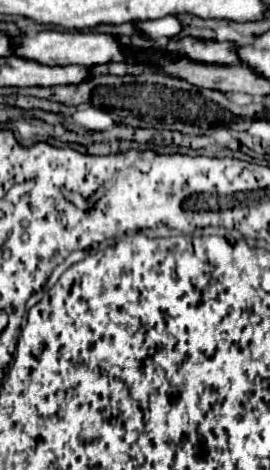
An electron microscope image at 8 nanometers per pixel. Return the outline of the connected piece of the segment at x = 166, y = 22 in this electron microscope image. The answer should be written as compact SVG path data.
M174 16L158 18L154 22L140 22L138 26L150 38L172 38L180 32L180 22Z

